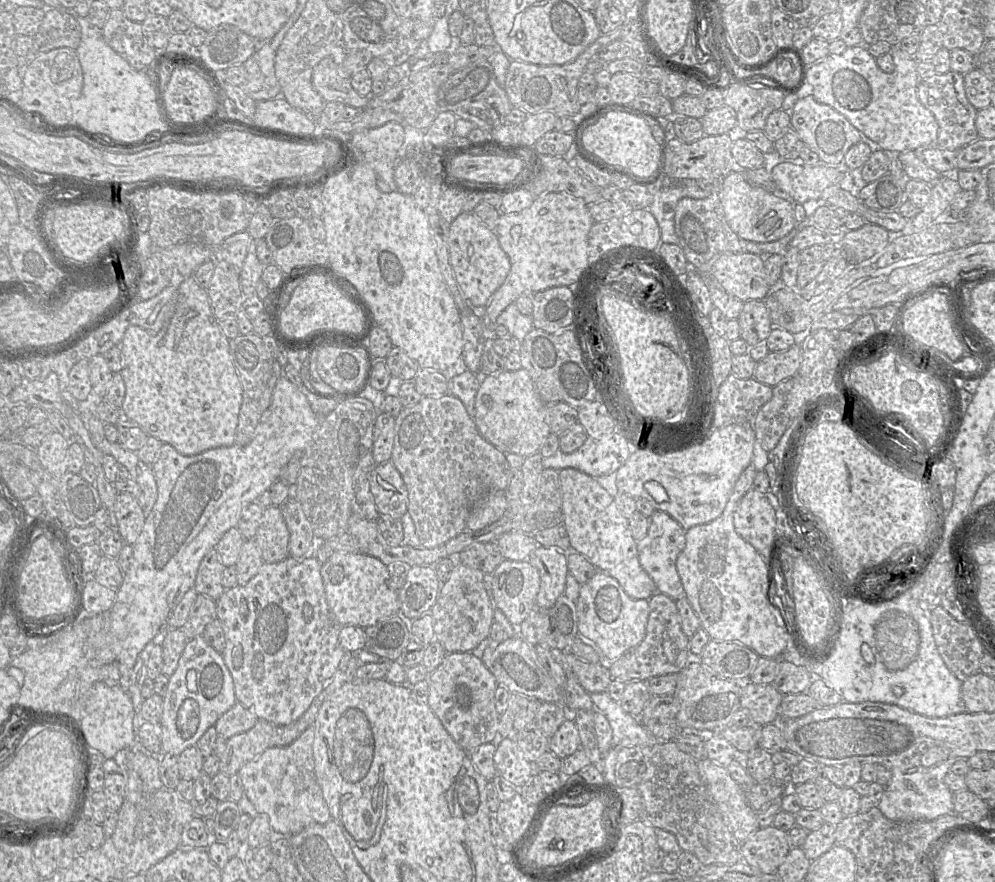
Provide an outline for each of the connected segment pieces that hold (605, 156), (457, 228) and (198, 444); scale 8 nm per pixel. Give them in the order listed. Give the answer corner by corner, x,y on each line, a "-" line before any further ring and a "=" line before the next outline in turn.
610,111
580,135
583,149
604,163
619,166
638,177
648,177
656,169
659,148
645,119
624,111
=
462,212
450,225
448,237
450,264
461,293
472,309
482,310
490,301
494,292
504,283
510,272
510,260
500,247
494,229
488,228
472,213
=
194,276
177,278
176,289
175,312
157,334
151,334
139,326
130,326
125,331
120,344
122,351
122,370
120,373
126,386
122,410
126,418
138,423
149,436
153,436
165,444
170,444
182,455
193,456
213,448
229,447
235,444
236,428
242,404
242,386
230,355
230,340
223,334
219,327
219,321
213,314
207,290
198,284

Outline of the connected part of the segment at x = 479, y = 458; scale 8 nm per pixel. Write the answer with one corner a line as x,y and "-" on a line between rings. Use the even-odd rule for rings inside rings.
452,394
422,397
416,405
401,410
395,418
391,462
406,485
407,513
424,548
438,547
464,532
472,506
491,491
506,491
510,478
505,454
479,433
462,401

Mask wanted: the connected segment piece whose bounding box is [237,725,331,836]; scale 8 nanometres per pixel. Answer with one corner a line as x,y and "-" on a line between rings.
308,727
287,746
266,749
238,771
244,795
258,814
266,814
275,836
292,836
313,824
331,820
328,807
317,782
313,760
314,727

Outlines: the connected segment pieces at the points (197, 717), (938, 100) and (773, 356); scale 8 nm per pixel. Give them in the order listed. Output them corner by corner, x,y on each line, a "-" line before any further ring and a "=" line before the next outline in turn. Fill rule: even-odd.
202,636
189,639
179,658
175,672
169,677
168,687
163,696
163,711
160,719
162,730
162,755
179,756
186,748
196,745
208,728
235,703
234,683
221,653
208,645
=
950,70
945,74
936,73
929,78
919,79
917,97
938,123
938,136
934,144
937,148
958,151
979,138
975,127
978,110
970,104
966,97
964,75
=
794,344
789,349
770,352
758,361
753,378
757,381
774,387
794,376
801,365
801,348

